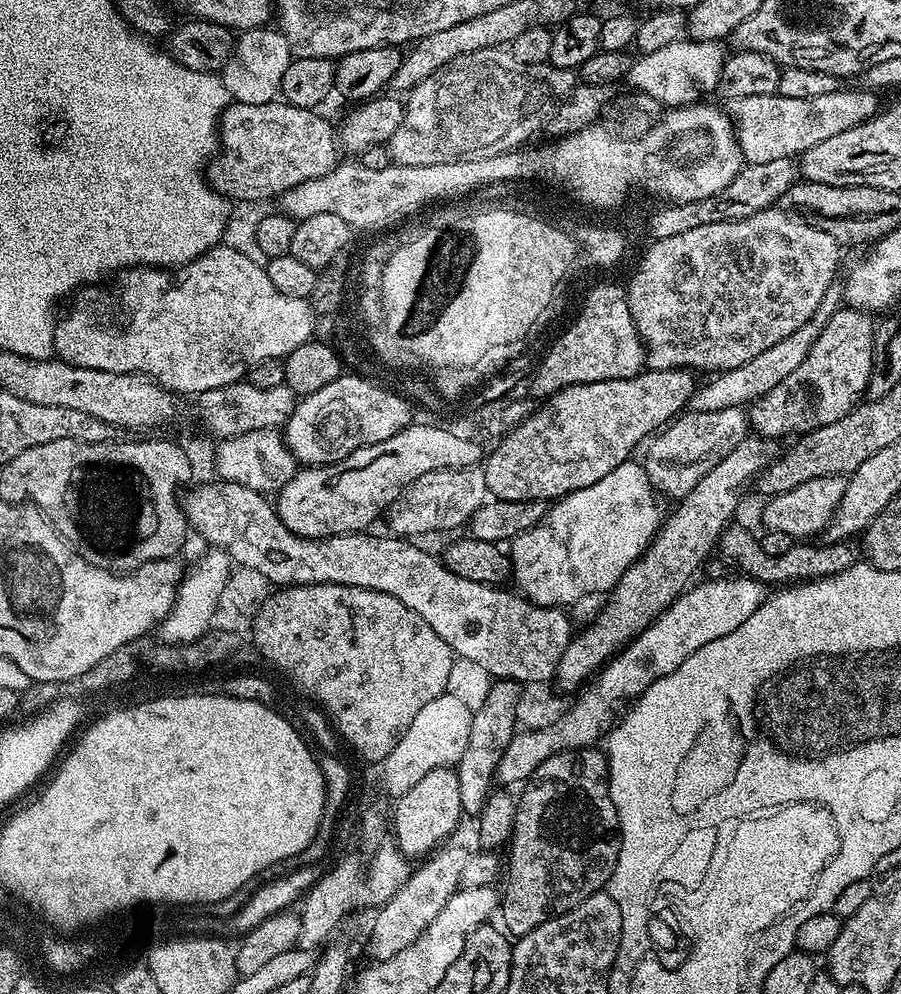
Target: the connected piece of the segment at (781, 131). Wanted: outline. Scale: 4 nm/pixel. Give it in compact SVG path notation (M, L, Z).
M838 90L834 94L820 94L818 98L786 98L777 94L731 101L730 116L743 163L765 164L774 162L774 158L791 160L810 150L810 146L818 146L818 142L826 142L826 138L834 138L850 130L850 126L866 122L880 111L882 101L875 91L859 91Z

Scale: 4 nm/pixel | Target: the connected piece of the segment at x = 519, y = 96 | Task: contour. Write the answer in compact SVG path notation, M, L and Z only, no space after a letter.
M507 47L487 48L486 50L474 50L474 54L462 54L458 58L454 58L454 62L450 62L446 66L442 66L442 70L438 70L434 74L430 74L430 78L426 78L422 82L418 82L418 86L414 86L411 92L407 93L404 100L404 124L398 126L398 130L394 130L394 134L388 140L386 145L388 153L392 155L393 164L401 164L402 166L438 166L439 164L453 164L454 162L465 162L467 160L479 159L483 156L494 158L494 154L502 154L519 149L536 131L545 127L546 121L555 113L556 107L561 101L569 99L572 95L572 89L578 83L578 76L575 71L566 68L555 68L550 63L543 64L527 64L518 59L514 53Z

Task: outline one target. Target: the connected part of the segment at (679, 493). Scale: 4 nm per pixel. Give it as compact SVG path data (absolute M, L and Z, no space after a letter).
M744 408L730 410L685 411L676 417L659 434L651 437L647 445L648 453L642 457L646 474L652 487L661 497L673 496L673 501L680 501L683 496L690 494L738 442L742 442L750 434L748 413Z

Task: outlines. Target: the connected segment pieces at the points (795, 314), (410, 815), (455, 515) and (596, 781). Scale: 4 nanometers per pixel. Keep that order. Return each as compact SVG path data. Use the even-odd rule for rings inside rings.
M773 206L758 214L750 214L741 220L710 222L710 226L698 226L695 230L686 230L686 234L674 234L674 238L652 240L649 248L644 252L644 257L636 264L636 273L633 274L632 281L626 284L630 314L634 318L640 339L644 341L647 367L658 370L687 368L696 374L701 374L700 372L715 374L734 370L742 366L742 362L750 362L750 358L762 354L762 350L770 350L770 346L782 342L784 338L794 334L798 326L802 326L809 320L814 310L818 310L826 290L837 279L836 271L840 268L840 244L826 229L819 228L819 226L824 226L809 222L807 219L799 220L799 218L804 219L799 215L789 214L783 207Z
M451 767L431 770L418 784L407 790L395 801L396 813L390 816L390 828L396 831L394 843L408 858L424 858L439 849L449 839L462 817L458 774Z
M483 467L443 468L430 474L422 474L402 494L386 513L387 531L401 538L420 538L427 532L448 532L451 528L463 529L471 520L474 510L489 499Z
M589 746L579 750L554 754L550 758L546 758L546 762L542 762L542 766L538 766L538 770L534 770L534 774L528 777L526 783L523 785L522 791L524 791L524 793L522 793L521 796L518 796L516 821L512 827L510 847L507 849L507 851L509 850L508 862L506 858L508 885L505 886L504 892L502 888L502 899L498 904L498 912L499 915L504 915L505 925L503 924L503 927L506 929L509 937L519 938L524 936L530 930L542 926L542 922L546 922L555 916L566 914L566 910L574 910L574 906L578 906L578 902L590 898L590 894L605 891L608 887L608 879L610 878L610 874L614 874L614 866L618 862L618 854L620 853L620 823L618 822L616 807L612 801L610 760L603 751L600 753L598 749L599 747Z

